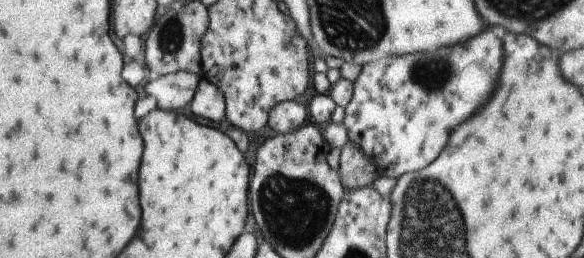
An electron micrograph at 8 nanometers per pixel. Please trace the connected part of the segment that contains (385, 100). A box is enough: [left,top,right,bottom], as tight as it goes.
[342,30,502,176]

